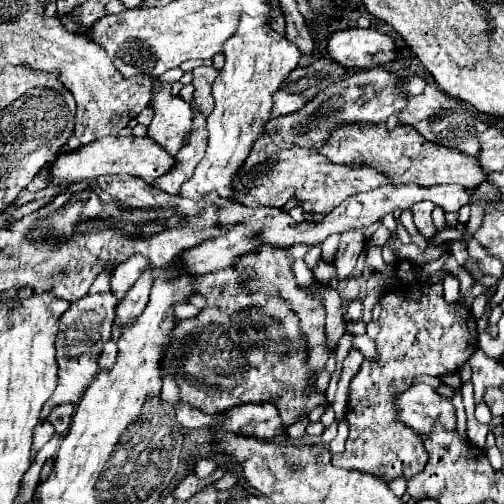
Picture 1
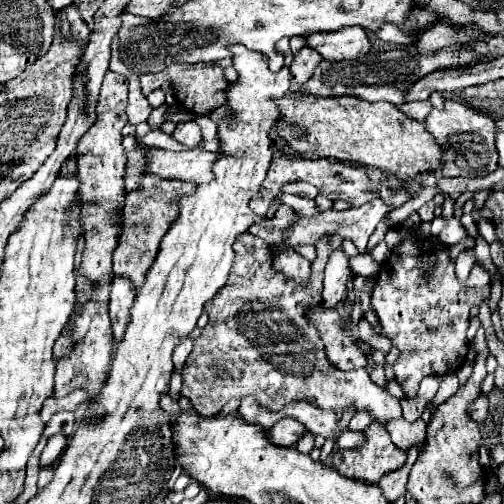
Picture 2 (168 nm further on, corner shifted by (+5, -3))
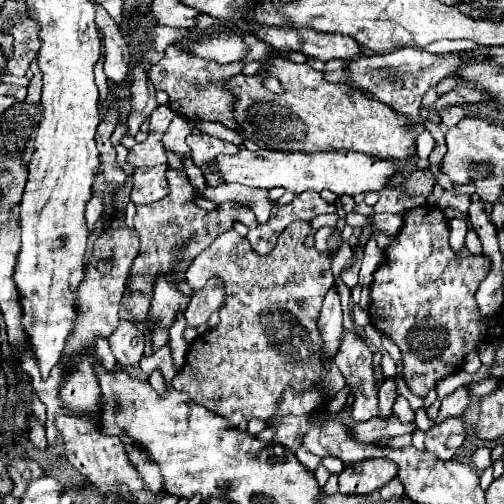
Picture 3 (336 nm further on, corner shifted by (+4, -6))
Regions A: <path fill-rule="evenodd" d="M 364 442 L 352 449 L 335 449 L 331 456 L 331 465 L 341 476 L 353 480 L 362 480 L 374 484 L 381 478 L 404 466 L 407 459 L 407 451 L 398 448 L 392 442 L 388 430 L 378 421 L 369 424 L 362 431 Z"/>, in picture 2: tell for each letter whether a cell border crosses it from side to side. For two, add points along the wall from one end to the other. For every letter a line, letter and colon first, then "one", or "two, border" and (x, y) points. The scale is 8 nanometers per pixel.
A: one

